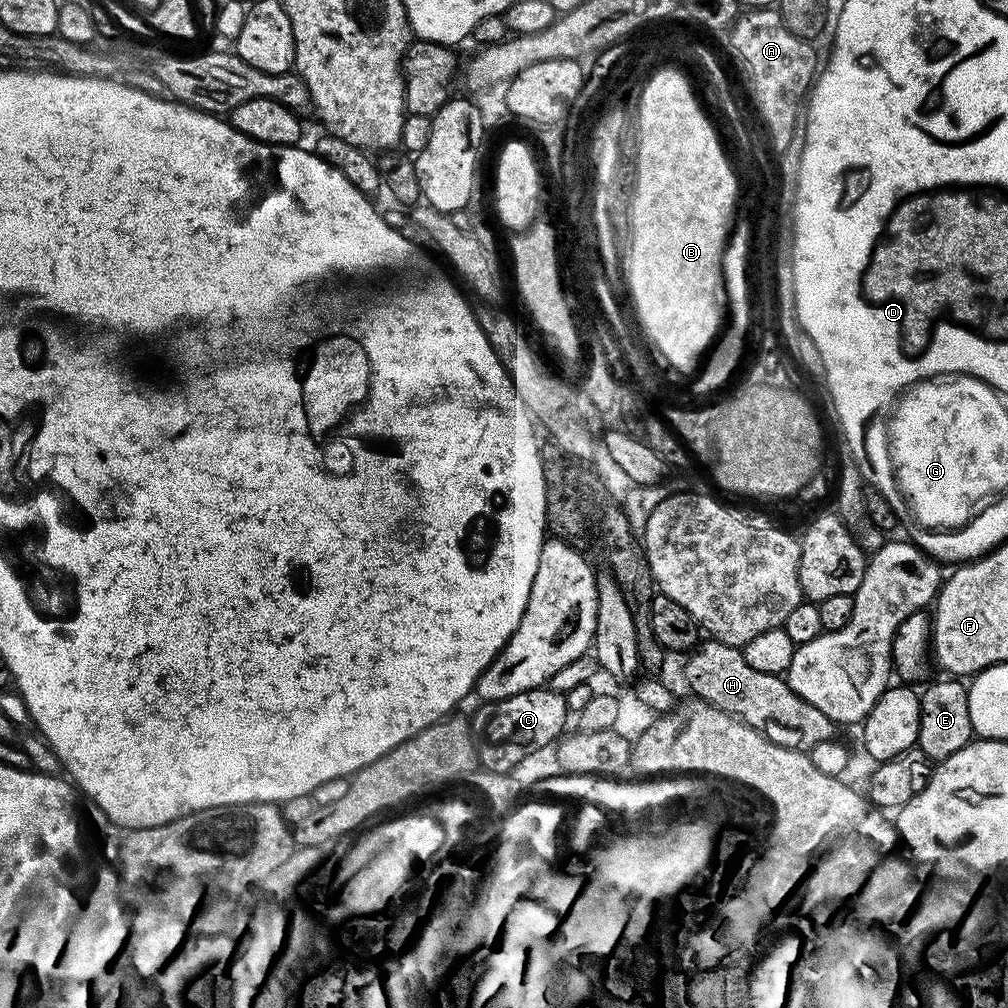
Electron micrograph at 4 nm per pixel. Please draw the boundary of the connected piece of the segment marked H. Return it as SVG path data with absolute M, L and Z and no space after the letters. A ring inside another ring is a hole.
M711 638L700 646L688 656L691 657L684 666L684 678L697 699L743 720L776 745L799 752L811 751L814 746L835 737L836 725L833 721L822 710L794 694L783 677L754 670L739 648L726 646Z

